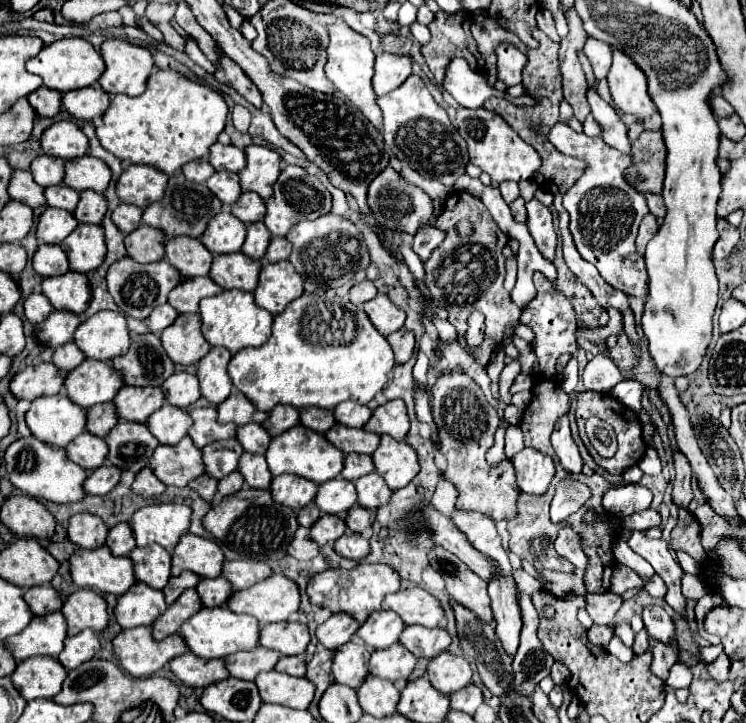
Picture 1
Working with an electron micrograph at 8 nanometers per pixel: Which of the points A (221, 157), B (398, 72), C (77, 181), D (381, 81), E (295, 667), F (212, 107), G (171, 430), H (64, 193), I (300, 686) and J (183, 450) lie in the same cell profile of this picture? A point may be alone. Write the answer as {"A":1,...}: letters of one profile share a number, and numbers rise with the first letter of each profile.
{"A":1,"B":2,"C":3,"D":2,"E":4,"F":5,"G":6,"H":7,"I":8,"J":9}

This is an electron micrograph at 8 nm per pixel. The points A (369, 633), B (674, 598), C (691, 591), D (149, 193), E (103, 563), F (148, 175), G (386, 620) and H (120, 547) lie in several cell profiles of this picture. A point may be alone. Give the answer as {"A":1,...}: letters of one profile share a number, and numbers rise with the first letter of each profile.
{"A":1,"B":2,"C":3,"D":4,"E":5,"F":4,"G":1,"H":6}

